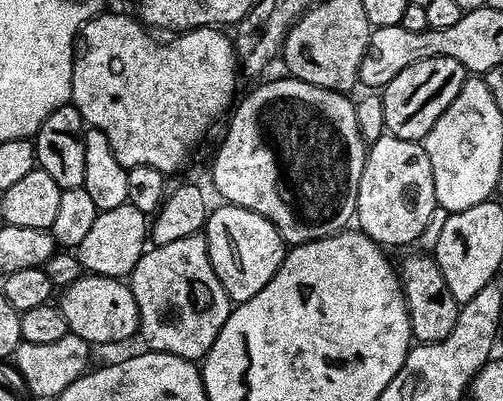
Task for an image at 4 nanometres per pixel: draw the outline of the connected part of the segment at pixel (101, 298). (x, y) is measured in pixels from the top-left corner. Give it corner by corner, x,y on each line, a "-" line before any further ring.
88,273
74,283
63,286
58,304
62,315
66,315
68,332
86,339
89,345
116,345
137,336
140,327
138,303
134,303
131,284
119,277
103,277

